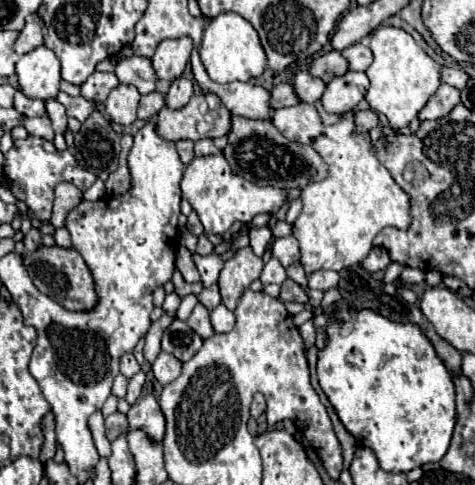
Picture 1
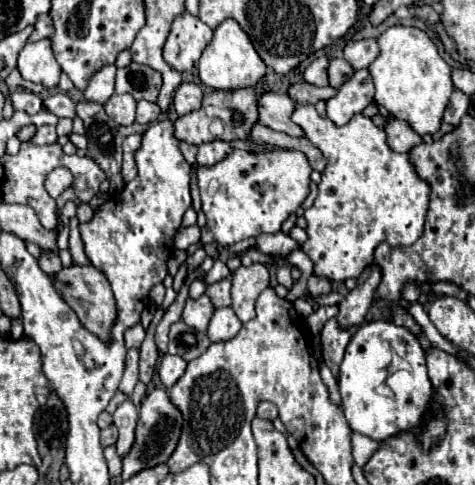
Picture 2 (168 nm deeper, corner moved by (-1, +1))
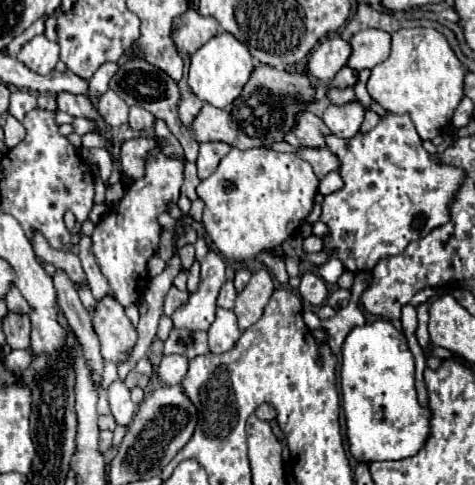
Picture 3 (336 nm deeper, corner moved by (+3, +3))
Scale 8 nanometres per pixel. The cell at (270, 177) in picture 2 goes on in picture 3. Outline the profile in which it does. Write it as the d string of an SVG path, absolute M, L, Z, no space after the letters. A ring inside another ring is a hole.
M232 149L196 191L206 203L202 223L216 249L224 257L248 265L256 261L260 251L272 251L288 237L296 235L314 207L318 177L312 167L294 153L278 153L272 149Z

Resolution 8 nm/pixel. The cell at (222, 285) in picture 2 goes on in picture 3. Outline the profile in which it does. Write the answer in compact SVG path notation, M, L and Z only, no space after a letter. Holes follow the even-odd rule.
M226 281L226 283L224 283L224 287L220 289L220 295L218 295L218 307L232 309L232 307L234 307L234 299L236 299L234 283L232 283L232 281Z

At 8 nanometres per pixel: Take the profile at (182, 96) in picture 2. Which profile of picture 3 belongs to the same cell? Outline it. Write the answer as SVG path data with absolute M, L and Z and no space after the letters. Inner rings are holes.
M188 95L186 99L180 101L180 105L178 105L178 115L180 115L180 121L182 121L184 127L190 127L190 125L192 125L192 121L194 121L196 115L200 113L202 105L204 105L204 103L202 103L196 95Z

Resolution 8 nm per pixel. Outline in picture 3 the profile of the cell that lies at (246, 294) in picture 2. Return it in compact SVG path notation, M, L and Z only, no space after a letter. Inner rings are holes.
M260 269L258 273L254 273L246 289L236 297L234 313L238 317L240 331L246 331L262 317L264 305L268 305L272 293L274 293L274 283L270 273L266 269Z

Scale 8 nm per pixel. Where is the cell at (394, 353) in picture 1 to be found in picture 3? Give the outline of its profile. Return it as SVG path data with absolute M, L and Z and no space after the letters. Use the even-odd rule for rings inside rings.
M384 319L366 323L364 327L356 327L344 339L340 363L342 409L346 417L346 437L350 445L350 455L358 463L400 461L404 457L414 457L429 435L431 412L428 407L424 408L418 403L414 389L414 357L406 347L408 345L404 333L400 333L390 321Z

